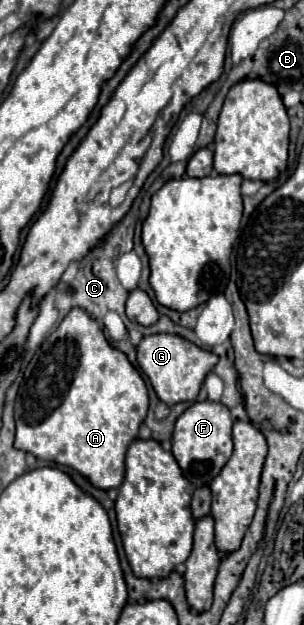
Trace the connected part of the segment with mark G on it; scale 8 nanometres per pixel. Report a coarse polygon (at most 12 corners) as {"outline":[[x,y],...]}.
{"outline":[[174,333],[138,343],[162,403],[196,401],[218,357]]}

